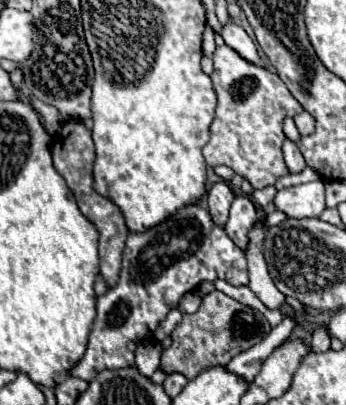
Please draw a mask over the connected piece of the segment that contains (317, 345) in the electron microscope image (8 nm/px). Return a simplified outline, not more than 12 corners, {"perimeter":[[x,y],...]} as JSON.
{"perimeter":[[326,326],[312,334],[312,350],[326,352],[330,348],[330,334]]}

